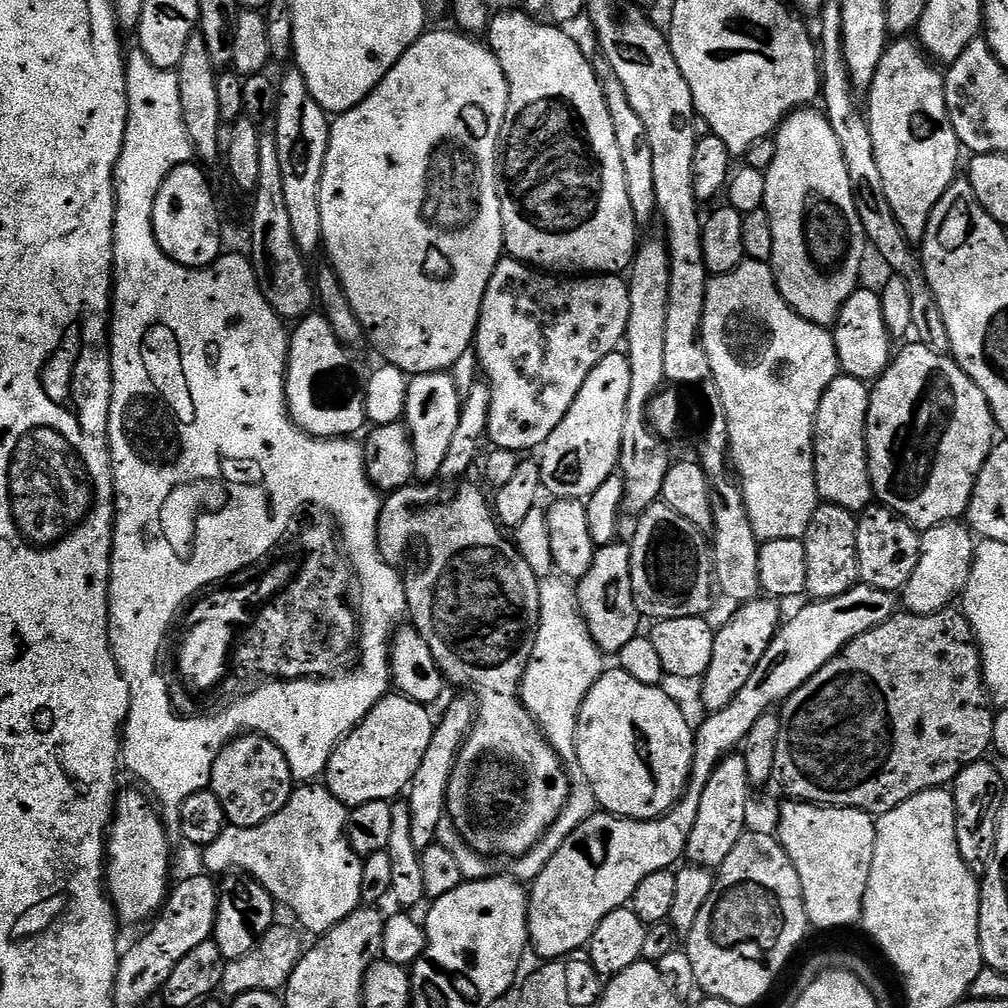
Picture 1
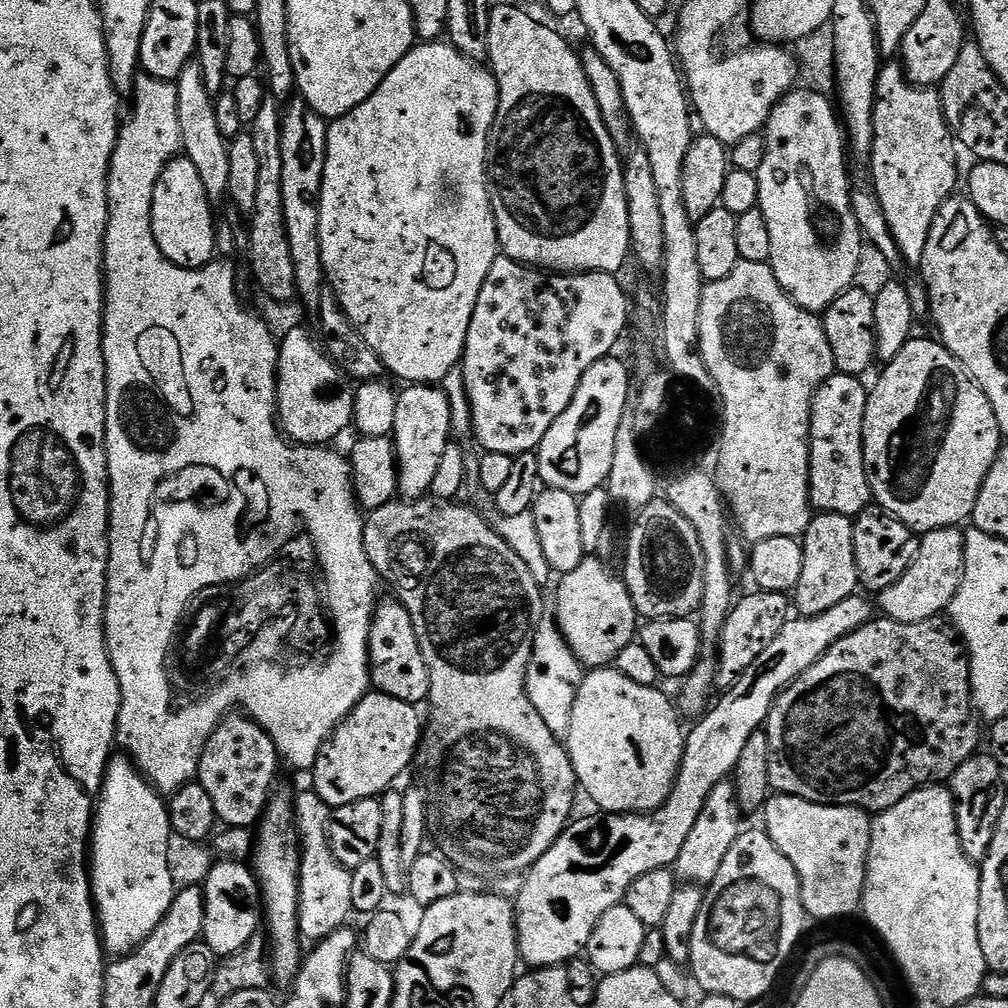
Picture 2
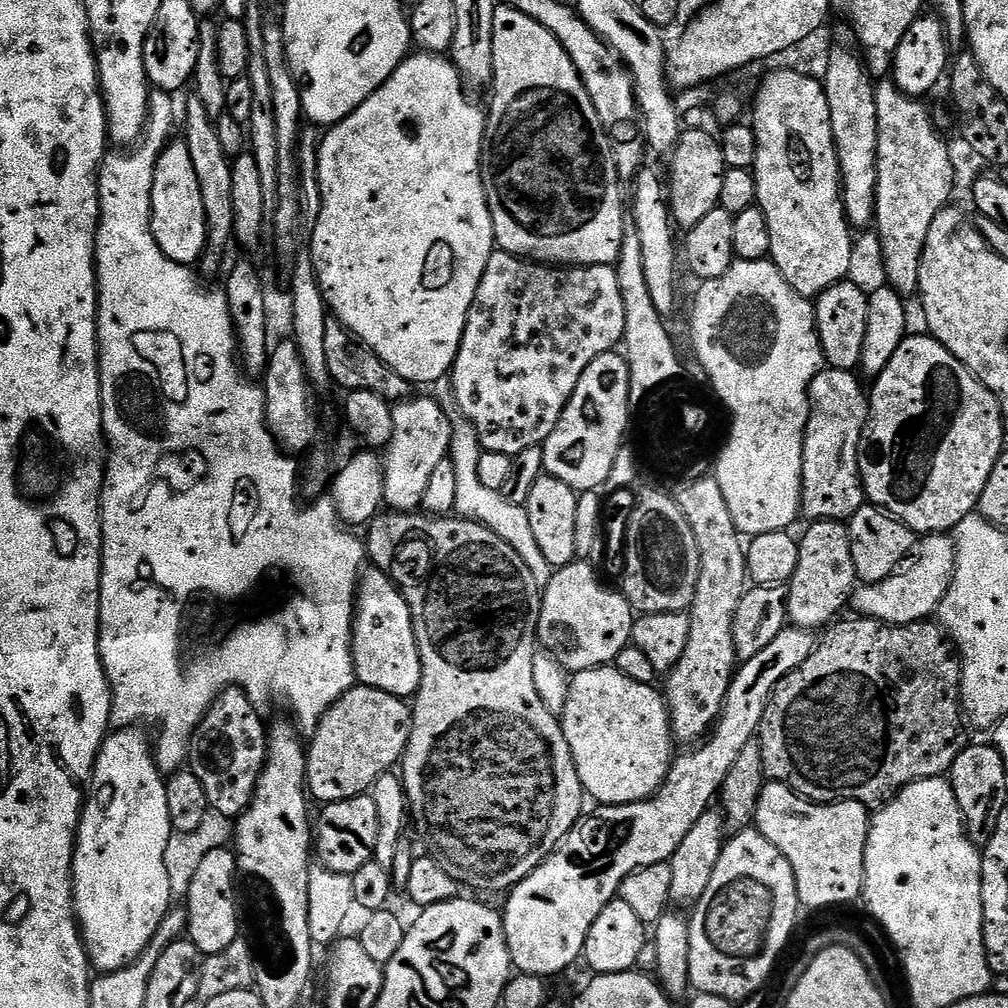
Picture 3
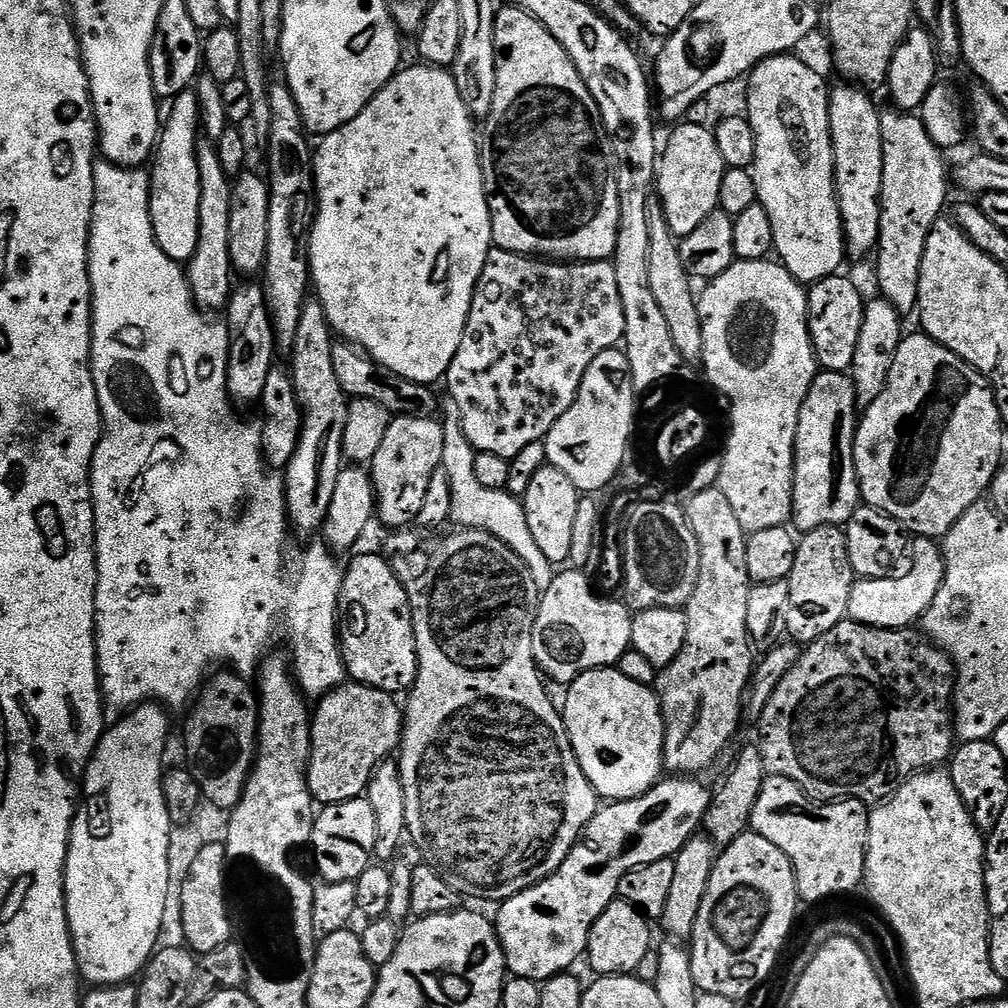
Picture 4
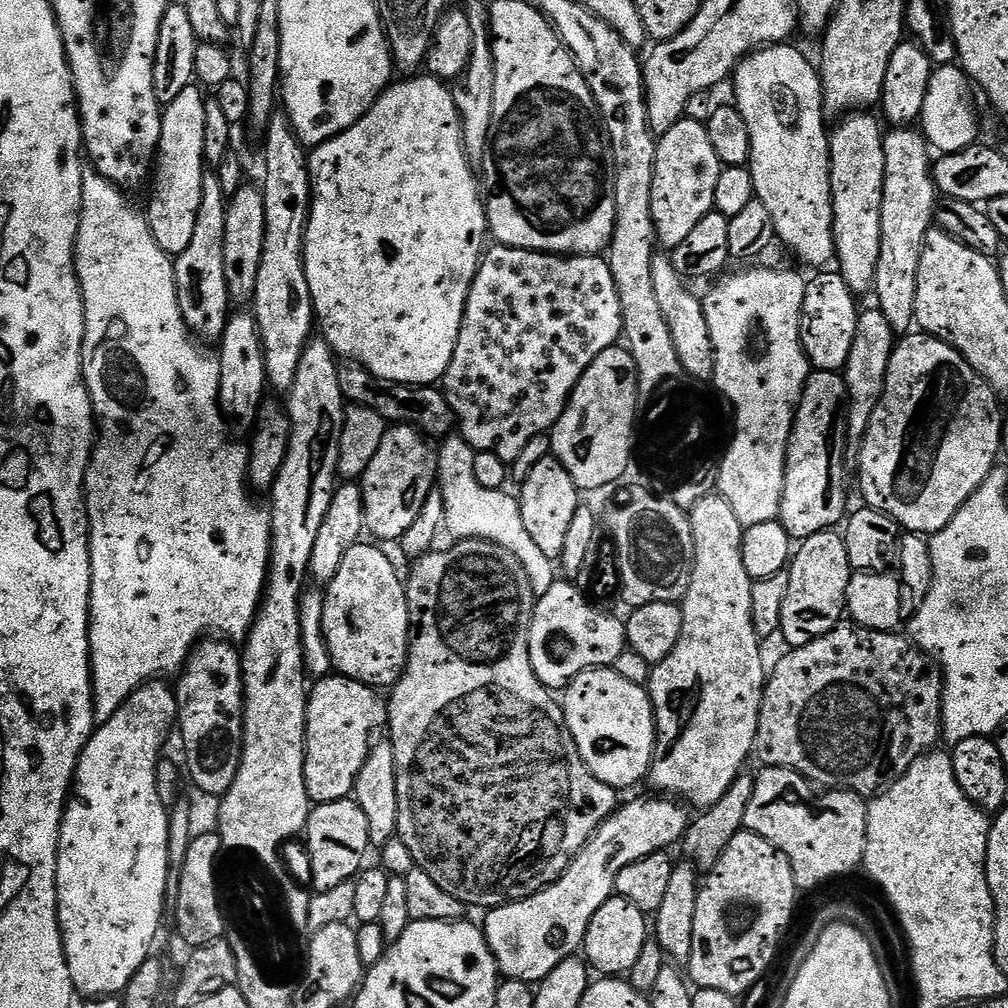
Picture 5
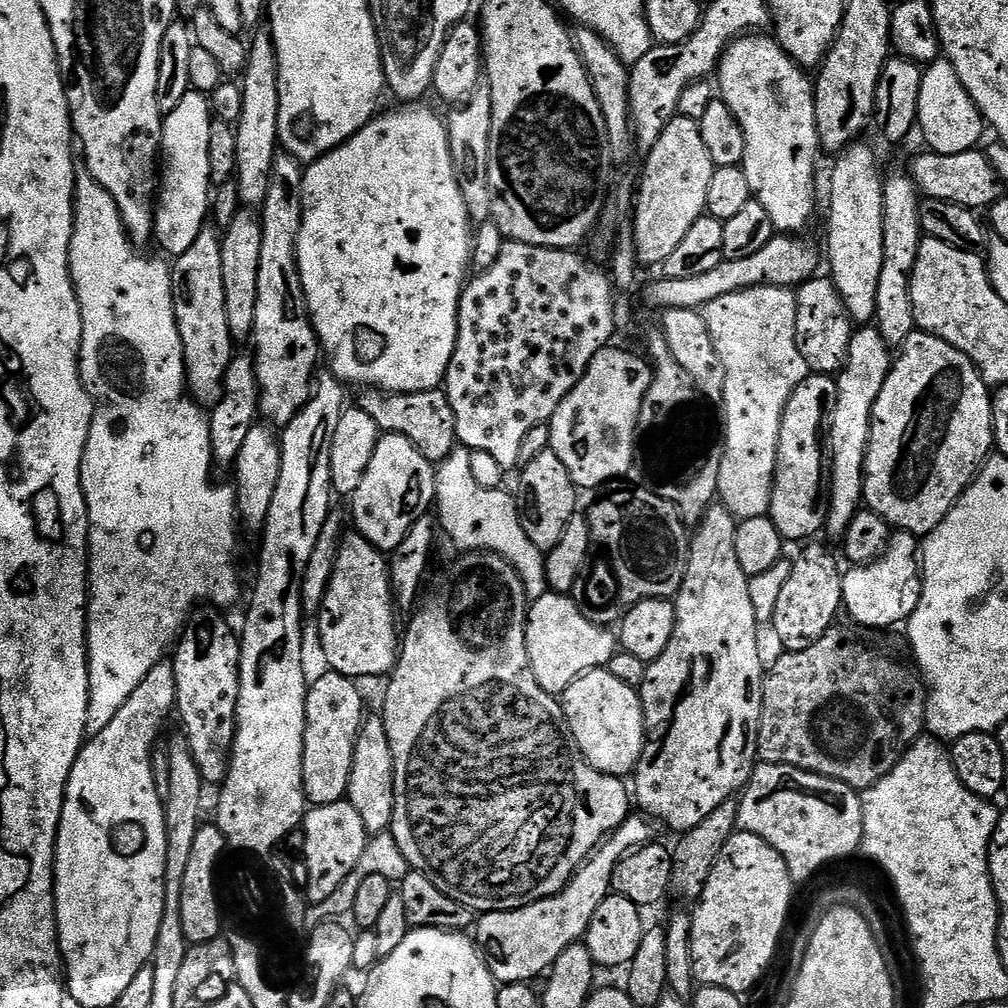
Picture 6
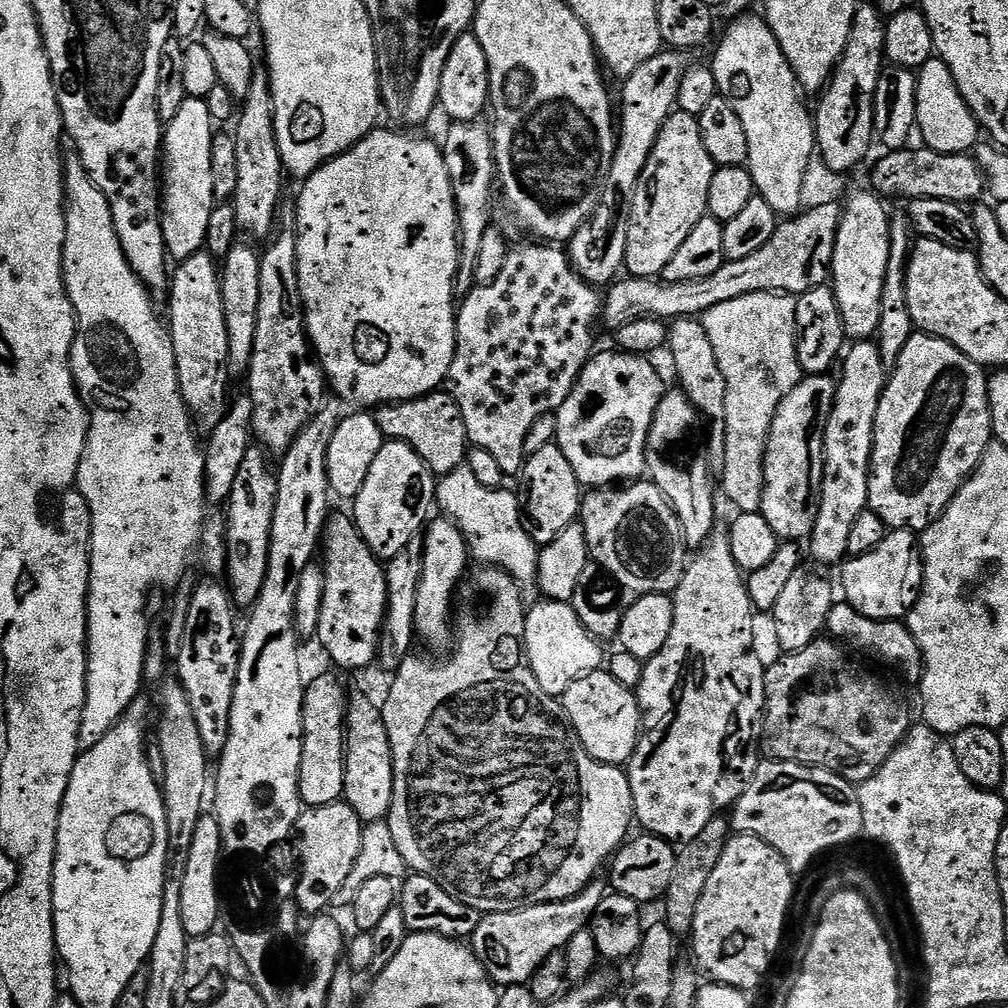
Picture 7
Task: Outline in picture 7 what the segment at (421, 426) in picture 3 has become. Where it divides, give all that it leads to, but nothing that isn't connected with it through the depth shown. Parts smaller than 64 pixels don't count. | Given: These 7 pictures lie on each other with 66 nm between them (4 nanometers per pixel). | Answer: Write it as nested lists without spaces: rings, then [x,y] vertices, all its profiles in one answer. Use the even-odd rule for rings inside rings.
[[[389,440],[378,450],[378,458],[374,458],[370,474],[366,474],[366,482],[350,509],[366,546],[370,546],[377,560],[387,562],[394,554],[402,554],[410,541],[421,535],[430,520],[428,511],[436,504],[436,481],[426,462],[410,446]]]

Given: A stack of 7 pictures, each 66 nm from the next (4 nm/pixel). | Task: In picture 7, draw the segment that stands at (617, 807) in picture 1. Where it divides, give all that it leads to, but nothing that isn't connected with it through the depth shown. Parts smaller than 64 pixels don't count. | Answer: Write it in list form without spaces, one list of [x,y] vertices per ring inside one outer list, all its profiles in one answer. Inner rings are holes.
[[[606,670],[578,678],[562,697],[562,712],[580,745],[603,764],[627,765],[640,737],[640,707],[633,689],[621,686]]]

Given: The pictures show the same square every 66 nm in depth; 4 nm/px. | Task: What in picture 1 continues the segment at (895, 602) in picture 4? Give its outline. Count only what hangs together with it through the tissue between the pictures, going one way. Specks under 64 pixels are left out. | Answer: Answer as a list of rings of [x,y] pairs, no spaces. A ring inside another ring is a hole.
[[[960,520],[942,522],[933,528],[923,529],[920,538],[920,561],[907,586],[902,589],[903,607],[923,616],[941,612],[949,607],[953,603],[952,599],[955,596],[957,599],[968,585],[976,546],[977,541],[972,529]]]

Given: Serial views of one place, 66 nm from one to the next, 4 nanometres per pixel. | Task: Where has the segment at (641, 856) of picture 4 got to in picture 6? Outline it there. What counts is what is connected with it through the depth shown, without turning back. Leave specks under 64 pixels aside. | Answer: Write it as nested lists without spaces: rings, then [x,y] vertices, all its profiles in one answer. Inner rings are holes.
[[[640,814],[629,815],[622,826],[611,832],[607,840],[584,861],[572,876],[572,881],[558,894],[530,906],[483,913],[474,925],[474,939],[488,959],[492,977],[501,985],[535,981],[535,976],[543,977],[551,969],[562,950],[583,941],[594,910],[598,910],[598,906],[612,892],[612,875],[618,862],[653,843],[652,827],[651,819]]]

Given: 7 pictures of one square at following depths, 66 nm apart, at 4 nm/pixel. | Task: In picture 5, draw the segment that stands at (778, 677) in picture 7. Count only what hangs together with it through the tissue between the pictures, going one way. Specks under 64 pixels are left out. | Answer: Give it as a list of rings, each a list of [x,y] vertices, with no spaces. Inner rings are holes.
[[[841,622],[838,626],[834,626],[834,630],[830,630],[826,634],[822,634],[822,638],[814,638],[814,642],[810,642],[801,648],[793,648],[790,653],[778,663],[777,669],[771,672],[767,677],[764,685],[764,697],[762,698],[762,706],[760,707],[760,717],[758,718],[758,734],[756,735],[756,746],[754,749],[755,759],[760,759],[759,762],[765,768],[789,768],[795,772],[801,772],[806,779],[812,781],[813,785],[819,786],[824,790],[843,790],[846,792],[857,792],[860,796],[865,798],[875,797],[877,794],[888,788],[895,780],[900,780],[905,774],[906,770],[910,770],[910,766],[917,760],[919,756],[926,752],[931,752],[937,747],[936,743],[941,743],[942,729],[940,726],[940,719],[942,718],[942,702],[944,701],[944,673],[940,670],[940,665],[932,659],[928,653],[923,652],[917,644],[913,644],[907,635],[901,634],[899,631],[893,630],[891,632],[879,632],[873,628],[863,628],[862,625],[855,622]]]

